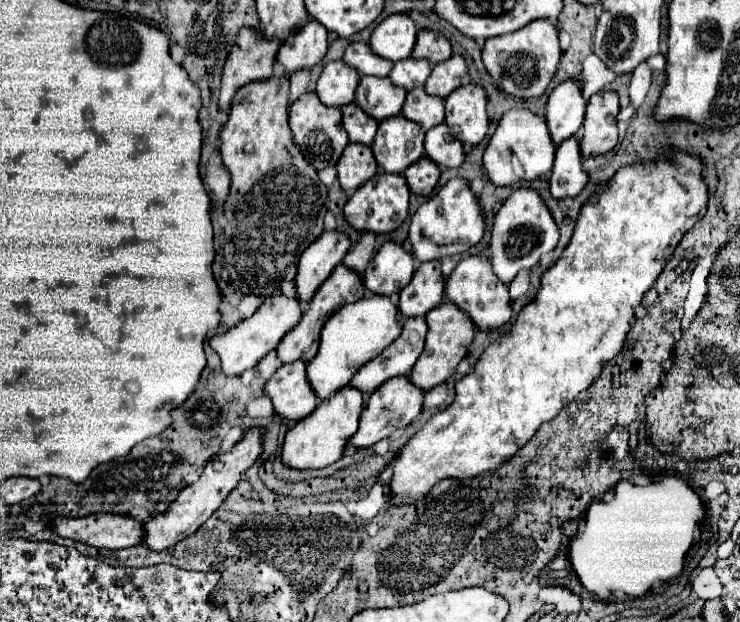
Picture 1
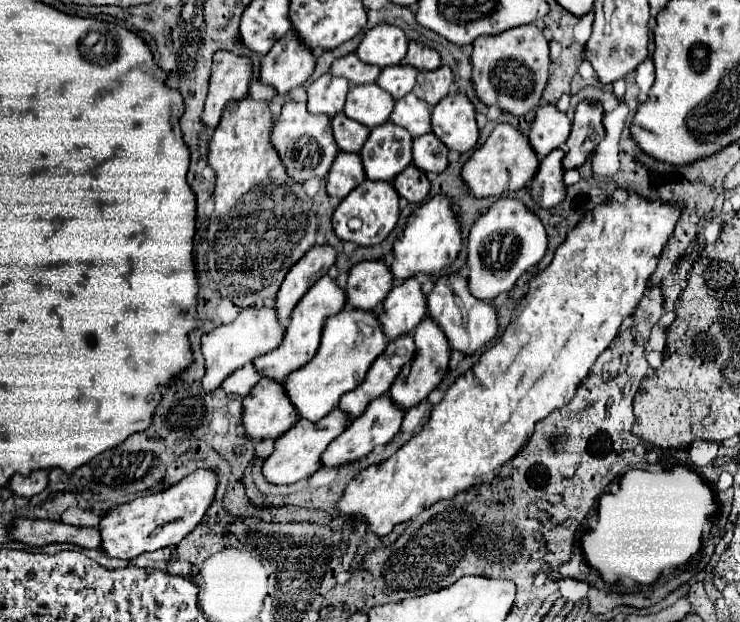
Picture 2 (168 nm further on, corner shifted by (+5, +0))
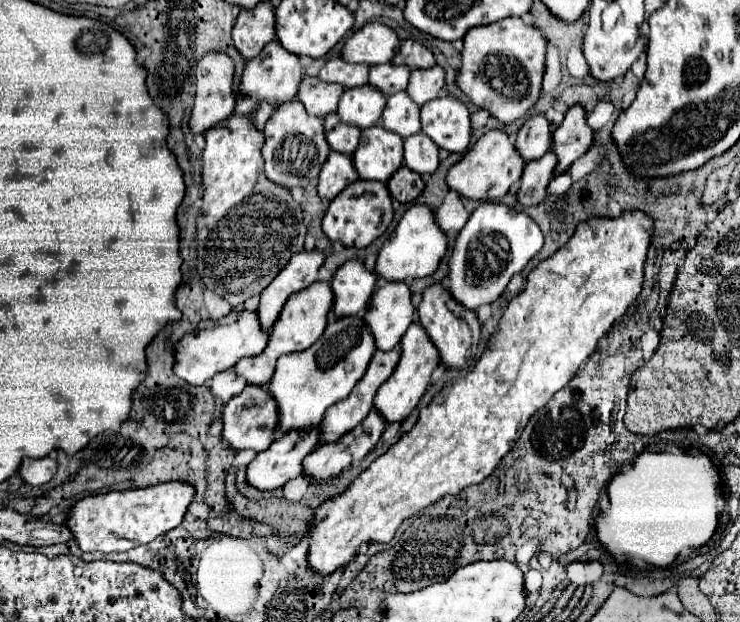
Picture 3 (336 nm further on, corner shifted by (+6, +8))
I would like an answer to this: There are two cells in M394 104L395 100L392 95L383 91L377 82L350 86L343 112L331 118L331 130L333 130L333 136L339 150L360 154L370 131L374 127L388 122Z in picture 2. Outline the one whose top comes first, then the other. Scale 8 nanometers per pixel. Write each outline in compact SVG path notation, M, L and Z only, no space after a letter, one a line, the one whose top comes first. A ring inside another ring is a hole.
M375 83L350 86L343 113L372 130L387 123L395 100Z
M343 112L331 118L331 130L333 130L333 136L339 150L358 154L364 147L371 131L362 123L350 119Z

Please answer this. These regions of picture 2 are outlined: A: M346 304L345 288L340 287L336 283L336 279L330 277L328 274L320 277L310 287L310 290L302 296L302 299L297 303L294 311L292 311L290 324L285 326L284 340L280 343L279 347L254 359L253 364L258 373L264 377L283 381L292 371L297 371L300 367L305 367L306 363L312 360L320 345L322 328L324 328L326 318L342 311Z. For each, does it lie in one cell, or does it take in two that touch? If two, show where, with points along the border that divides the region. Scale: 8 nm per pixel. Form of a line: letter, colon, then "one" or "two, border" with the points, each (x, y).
A: one

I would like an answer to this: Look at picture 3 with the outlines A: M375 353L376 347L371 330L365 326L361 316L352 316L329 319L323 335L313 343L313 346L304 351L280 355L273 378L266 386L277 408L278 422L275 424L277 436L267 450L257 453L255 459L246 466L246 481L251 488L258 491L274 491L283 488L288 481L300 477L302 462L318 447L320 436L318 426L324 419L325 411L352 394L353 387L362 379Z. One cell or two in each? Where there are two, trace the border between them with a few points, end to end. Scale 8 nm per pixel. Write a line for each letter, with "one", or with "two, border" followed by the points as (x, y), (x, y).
A: two, border (317, 428), (297, 432), (277, 434)

